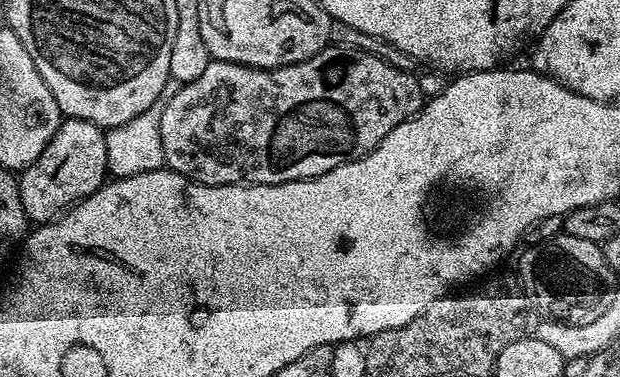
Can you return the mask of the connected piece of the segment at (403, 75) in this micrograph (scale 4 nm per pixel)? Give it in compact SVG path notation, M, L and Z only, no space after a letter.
M331 45L320 53L316 53L316 57L308 57L308 61L300 61L296 65L284 65L283 67L249 67L232 61L211 58L208 69L204 69L204 73L200 73L200 77L196 77L196 81L181 84L176 97L162 103L160 145L164 145L165 166L184 177L195 179L197 183L203 183L209 187L236 185L237 183L276 185L297 179L311 179L336 169L336 165L344 165L348 161L369 155L371 151L378 148L380 141L384 141L384 137L388 137L388 133L392 133L392 129L396 129L396 125L417 115L423 102L422 90L417 78L411 72L393 67L388 61L384 61L372 53L358 51L355 47Z

